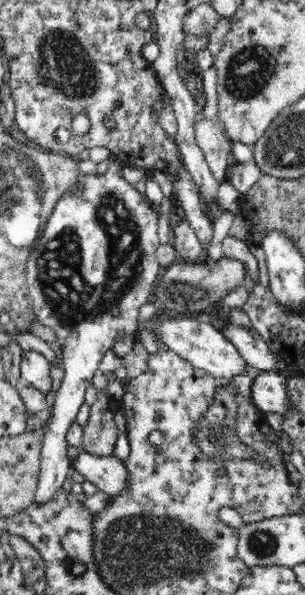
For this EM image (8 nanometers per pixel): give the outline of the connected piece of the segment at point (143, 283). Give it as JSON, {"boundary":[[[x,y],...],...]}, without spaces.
{"boundary":[[[115,160],[103,174],[93,176],[82,173],[59,198],[27,260],[26,282],[33,301],[35,320],[56,332],[57,342],[62,347],[60,360],[65,371],[52,407],[52,422],[42,440],[41,472],[35,503],[50,502],[61,488],[68,486],[72,471],[67,456],[67,431],[76,421],[80,406],[85,403],[86,388],[92,383],[103,356],[115,344],[117,337],[132,336],[137,330],[139,308],[147,304],[151,288],[159,276],[161,266],[155,256],[155,250],[160,245],[157,211],[145,201],[141,186],[131,185],[123,179],[122,167],[123,163]]]}

